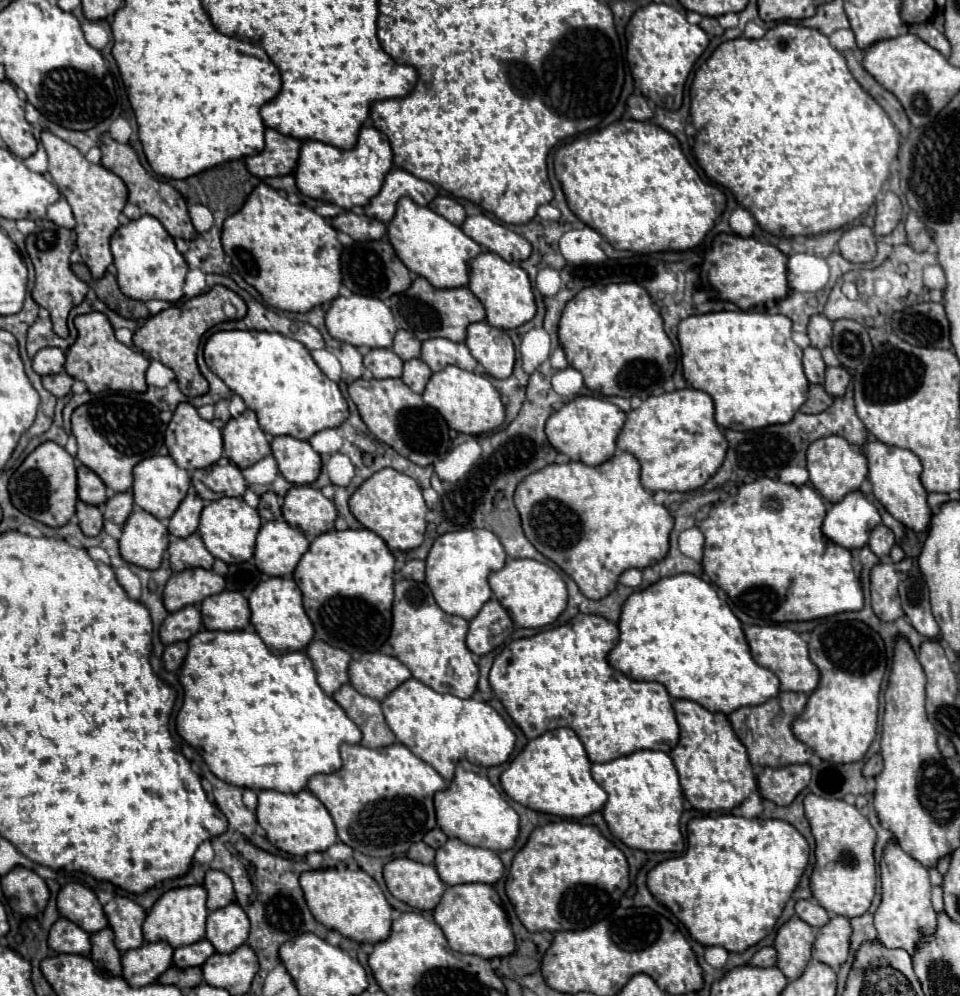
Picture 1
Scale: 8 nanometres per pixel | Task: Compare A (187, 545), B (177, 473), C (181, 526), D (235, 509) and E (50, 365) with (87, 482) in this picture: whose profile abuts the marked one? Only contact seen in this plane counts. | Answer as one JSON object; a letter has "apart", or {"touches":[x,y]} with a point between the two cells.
{"A":"apart","B":"apart","C":"apart","D":"apart","E":"apart"}

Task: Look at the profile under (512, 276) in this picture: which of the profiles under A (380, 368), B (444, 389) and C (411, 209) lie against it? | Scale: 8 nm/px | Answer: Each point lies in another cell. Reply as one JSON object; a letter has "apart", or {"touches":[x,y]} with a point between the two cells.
{"A":"apart","B":"apart","C":{"touches":[468,266]}}

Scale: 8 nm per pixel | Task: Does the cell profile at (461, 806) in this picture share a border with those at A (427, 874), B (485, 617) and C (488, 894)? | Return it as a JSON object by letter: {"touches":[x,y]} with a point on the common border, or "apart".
{"A":"apart","B":"apart","C":"apart"}

